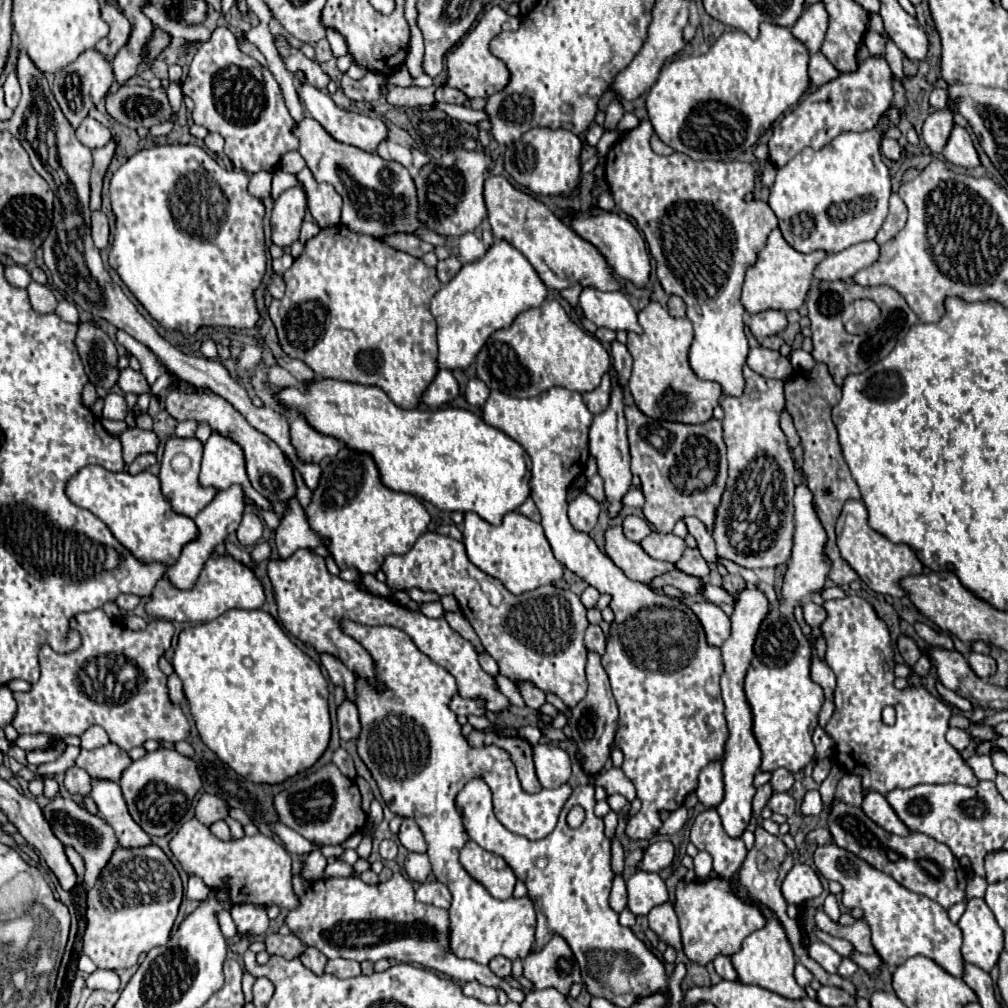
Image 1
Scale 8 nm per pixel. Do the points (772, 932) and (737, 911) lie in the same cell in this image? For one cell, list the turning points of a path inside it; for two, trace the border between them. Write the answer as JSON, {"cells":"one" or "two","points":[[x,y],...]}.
{"cells":"two","points":[[729,881],[732,892],[735,892],[735,895],[746,904],[758,908],[766,919],[764,927],[746,936],[740,946],[740,951],[732,954]]}

